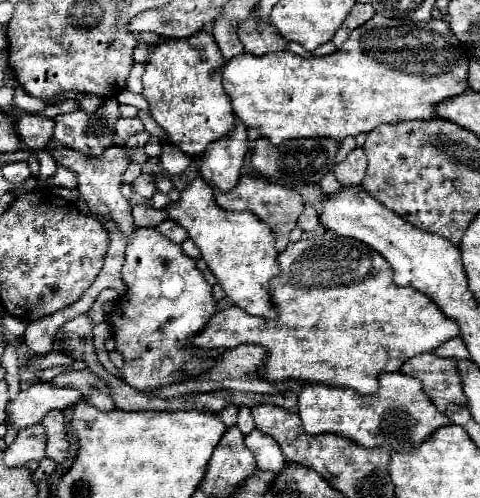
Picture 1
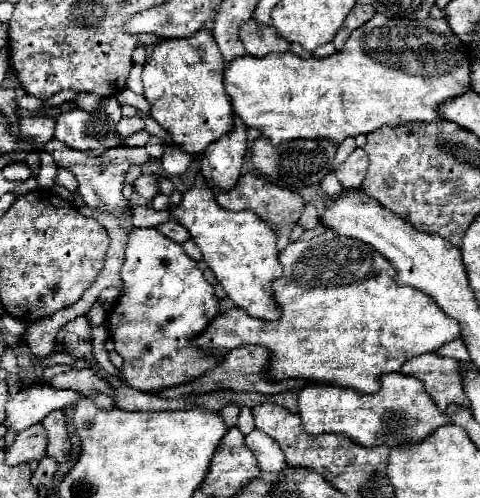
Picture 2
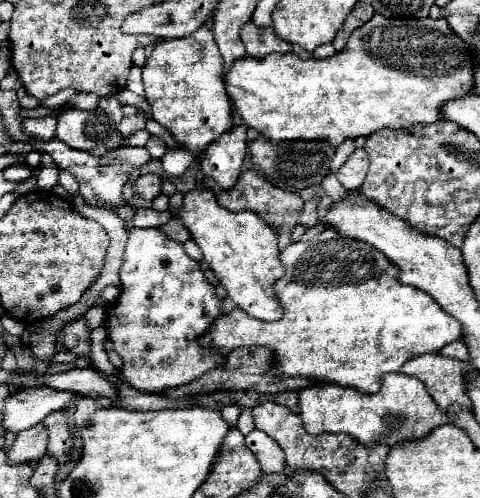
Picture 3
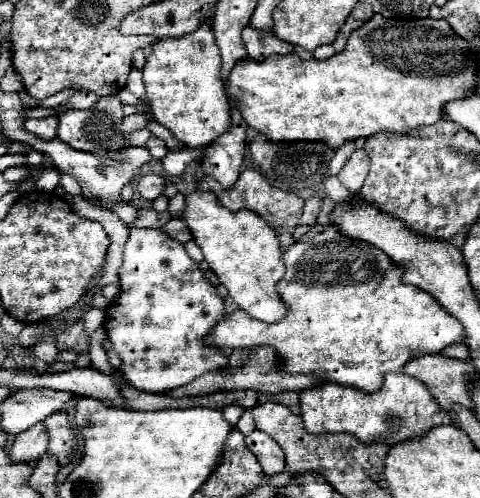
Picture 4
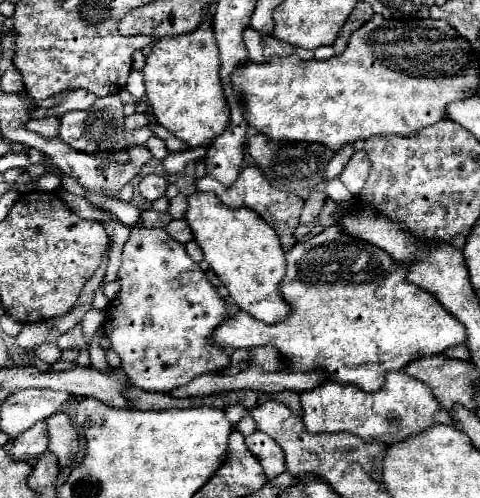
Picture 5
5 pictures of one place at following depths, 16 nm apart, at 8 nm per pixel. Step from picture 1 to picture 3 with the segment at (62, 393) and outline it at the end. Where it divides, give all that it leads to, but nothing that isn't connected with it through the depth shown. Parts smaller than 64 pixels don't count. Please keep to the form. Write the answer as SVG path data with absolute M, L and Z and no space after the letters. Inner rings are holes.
M22 388L4 404L2 426L12 432L22 432L42 422L50 412L66 408L78 396L76 392L60 392L54 388Z

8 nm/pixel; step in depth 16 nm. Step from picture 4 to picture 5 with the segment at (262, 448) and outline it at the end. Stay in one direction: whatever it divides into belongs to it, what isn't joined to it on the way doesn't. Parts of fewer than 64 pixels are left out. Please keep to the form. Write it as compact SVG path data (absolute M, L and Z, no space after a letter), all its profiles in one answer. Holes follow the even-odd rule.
M256 430L246 438L246 446L250 452L258 458L268 478L274 478L276 474L282 474L286 470L284 464L284 452L278 448L278 444L264 432Z

